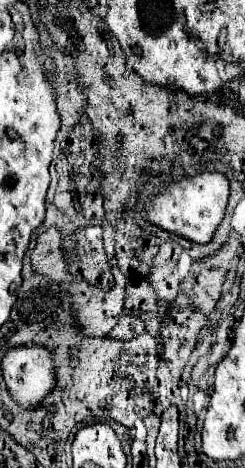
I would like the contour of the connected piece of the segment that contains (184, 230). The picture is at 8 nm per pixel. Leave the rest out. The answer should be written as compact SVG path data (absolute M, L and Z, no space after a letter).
M203 171L191 177L183 177L179 181L163 183L157 193L143 207L143 217L151 223L161 227L167 233L181 235L193 243L209 243L221 225L229 201L229 179L225 173L219 171Z

